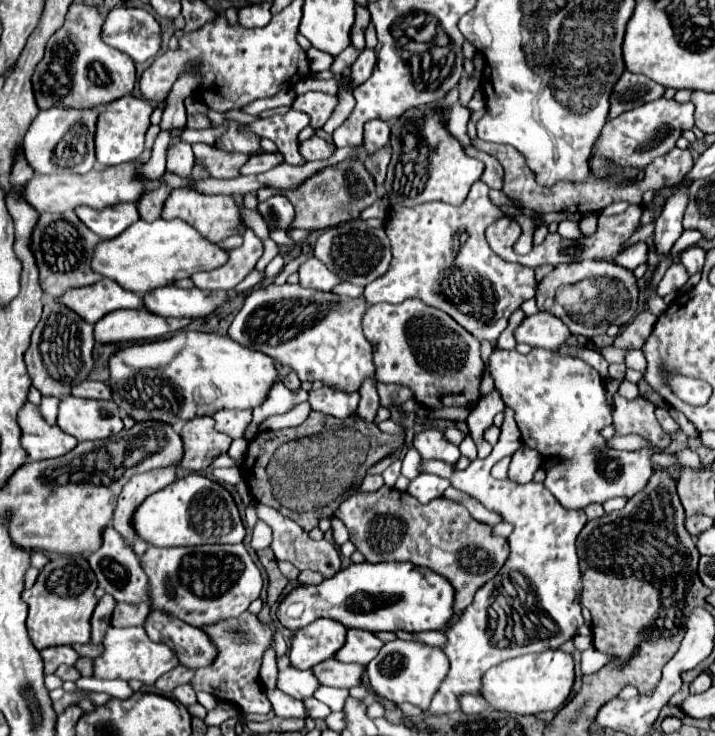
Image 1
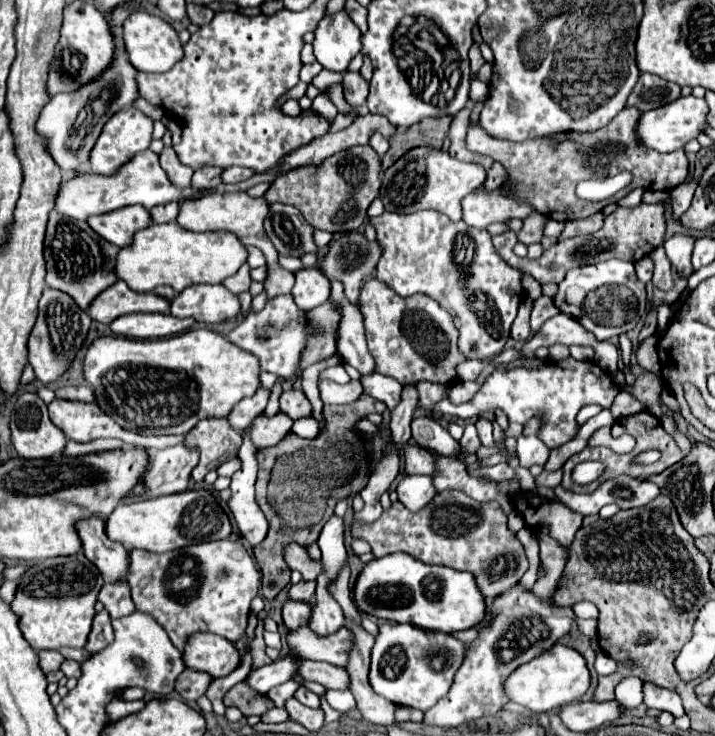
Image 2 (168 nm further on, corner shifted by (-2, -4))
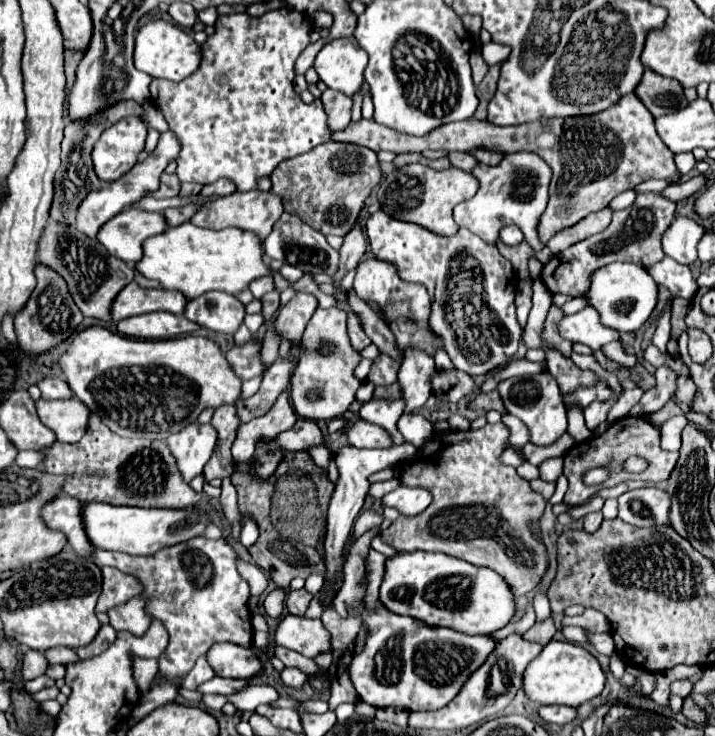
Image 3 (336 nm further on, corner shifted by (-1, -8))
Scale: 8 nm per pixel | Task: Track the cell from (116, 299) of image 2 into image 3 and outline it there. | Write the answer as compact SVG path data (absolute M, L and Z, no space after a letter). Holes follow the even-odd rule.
M135 281L125 285L119 295L113 299L111 317L113 321L121 321L133 315L153 313L153 311L169 311L173 315L183 315L185 309L185 295L179 291L167 289L143 289Z

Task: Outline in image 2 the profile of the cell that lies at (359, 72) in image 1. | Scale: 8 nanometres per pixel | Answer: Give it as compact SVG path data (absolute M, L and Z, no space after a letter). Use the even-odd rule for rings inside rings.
M348 71L348 73L344 75L342 87L344 87L344 99L346 99L346 103L348 103L352 109L362 107L362 105L366 103L366 97L368 97L368 83L362 79L360 73Z

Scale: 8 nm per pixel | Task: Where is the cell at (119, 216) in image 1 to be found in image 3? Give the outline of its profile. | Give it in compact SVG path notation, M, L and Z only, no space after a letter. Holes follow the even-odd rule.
M131 207L109 219L109 223L97 233L97 239L111 255L125 259L125 263L137 263L143 255L143 241L165 229L167 225L161 213Z

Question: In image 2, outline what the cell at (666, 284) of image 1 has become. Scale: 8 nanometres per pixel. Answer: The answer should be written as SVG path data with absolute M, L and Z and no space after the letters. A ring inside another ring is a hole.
M676 233L670 239L666 239L662 247L666 249L666 255L668 255L672 267L676 267L676 271L680 275L692 275L690 257L692 257L692 249L694 249L694 237Z

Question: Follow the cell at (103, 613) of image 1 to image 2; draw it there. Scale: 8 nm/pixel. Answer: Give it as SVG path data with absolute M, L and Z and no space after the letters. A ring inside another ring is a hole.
M100 611L94 617L92 623L92 631L88 635L88 643L86 643L86 651L90 653L98 653L102 651L106 645L112 643L112 623L110 623L110 615L108 611Z

